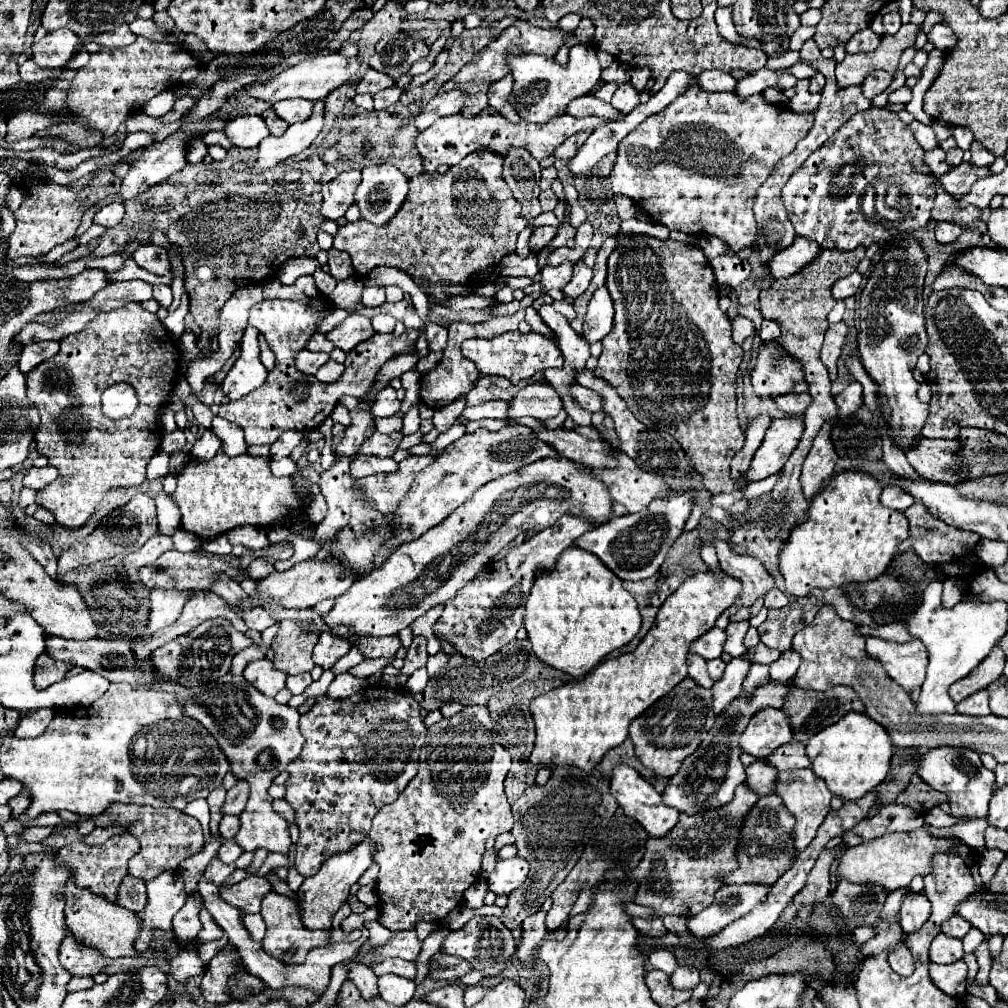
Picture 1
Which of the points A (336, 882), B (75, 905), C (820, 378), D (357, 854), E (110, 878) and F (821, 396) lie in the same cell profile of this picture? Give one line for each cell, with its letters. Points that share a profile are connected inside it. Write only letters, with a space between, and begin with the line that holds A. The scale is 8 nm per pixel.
A D
B
C F
E

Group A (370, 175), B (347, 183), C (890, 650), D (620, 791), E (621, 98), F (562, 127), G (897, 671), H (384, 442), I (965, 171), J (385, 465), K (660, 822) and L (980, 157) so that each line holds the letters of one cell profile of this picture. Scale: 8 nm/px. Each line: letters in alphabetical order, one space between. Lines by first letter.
A
B
C G
D K
E
F
H
I
J
L

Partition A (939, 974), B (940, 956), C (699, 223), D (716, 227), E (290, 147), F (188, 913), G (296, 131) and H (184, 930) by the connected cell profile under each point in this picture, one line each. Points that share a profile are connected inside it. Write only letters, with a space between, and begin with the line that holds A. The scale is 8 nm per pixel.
A
B
C D
E G
F H

